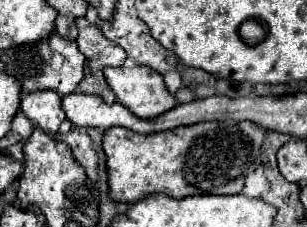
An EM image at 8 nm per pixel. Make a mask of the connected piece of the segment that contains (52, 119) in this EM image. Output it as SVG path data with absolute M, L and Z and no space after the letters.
M35 91L21 97L21 111L45 133L55 133L65 121L61 95L57 91Z

